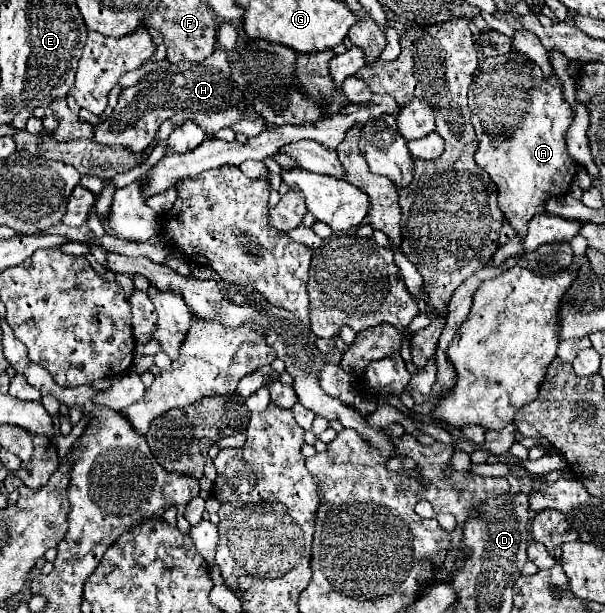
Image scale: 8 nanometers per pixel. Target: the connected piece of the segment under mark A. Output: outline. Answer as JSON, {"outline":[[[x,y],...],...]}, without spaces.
{"outline":[[[519,51],[489,57],[473,75],[469,111],[479,139],[475,161],[497,185],[499,209],[523,241],[527,223],[535,215],[545,213],[547,199],[569,191],[577,171],[565,145],[573,113],[563,101],[561,81],[559,77],[545,81],[541,69],[533,61],[525,61],[525,55]]]}

